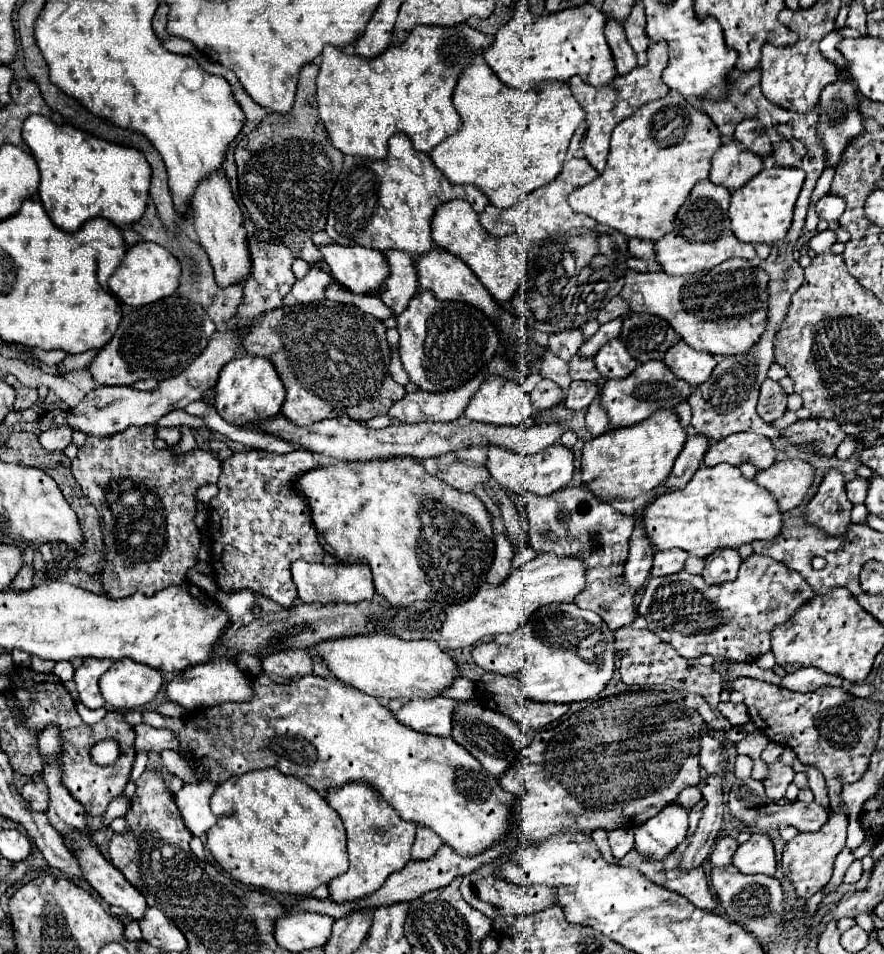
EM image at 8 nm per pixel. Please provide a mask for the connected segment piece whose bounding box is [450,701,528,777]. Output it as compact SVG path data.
M464 701L458 705L458 709L454 709L454 725L450 737L468 753L472 753L482 763L482 767L496 777L502 775L528 745L528 737L520 725L514 725L514 721L510 721L510 717L492 709L484 709L472 701Z

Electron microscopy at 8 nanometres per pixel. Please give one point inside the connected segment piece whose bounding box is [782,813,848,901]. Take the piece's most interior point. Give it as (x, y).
(807, 862)

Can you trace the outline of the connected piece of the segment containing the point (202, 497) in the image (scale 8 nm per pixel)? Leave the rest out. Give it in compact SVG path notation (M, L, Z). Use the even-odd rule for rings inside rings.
M216 485L203 486L197 490L195 498L198 502L209 504L217 493L218 487Z

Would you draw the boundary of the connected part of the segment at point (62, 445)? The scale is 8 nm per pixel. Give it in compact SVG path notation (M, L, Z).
M56 427L56 429L48 429L44 433L40 433L40 445L48 451L48 453L54 453L54 451L64 451L70 441L72 441L72 429L70 427Z

